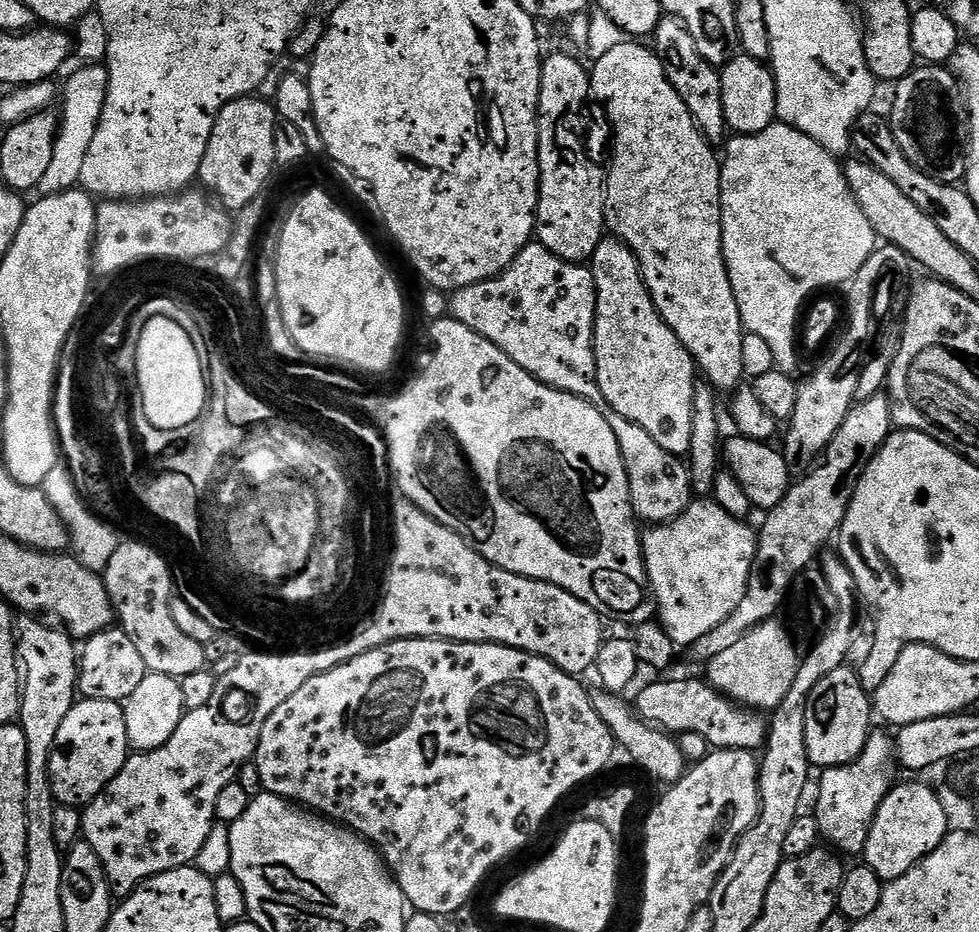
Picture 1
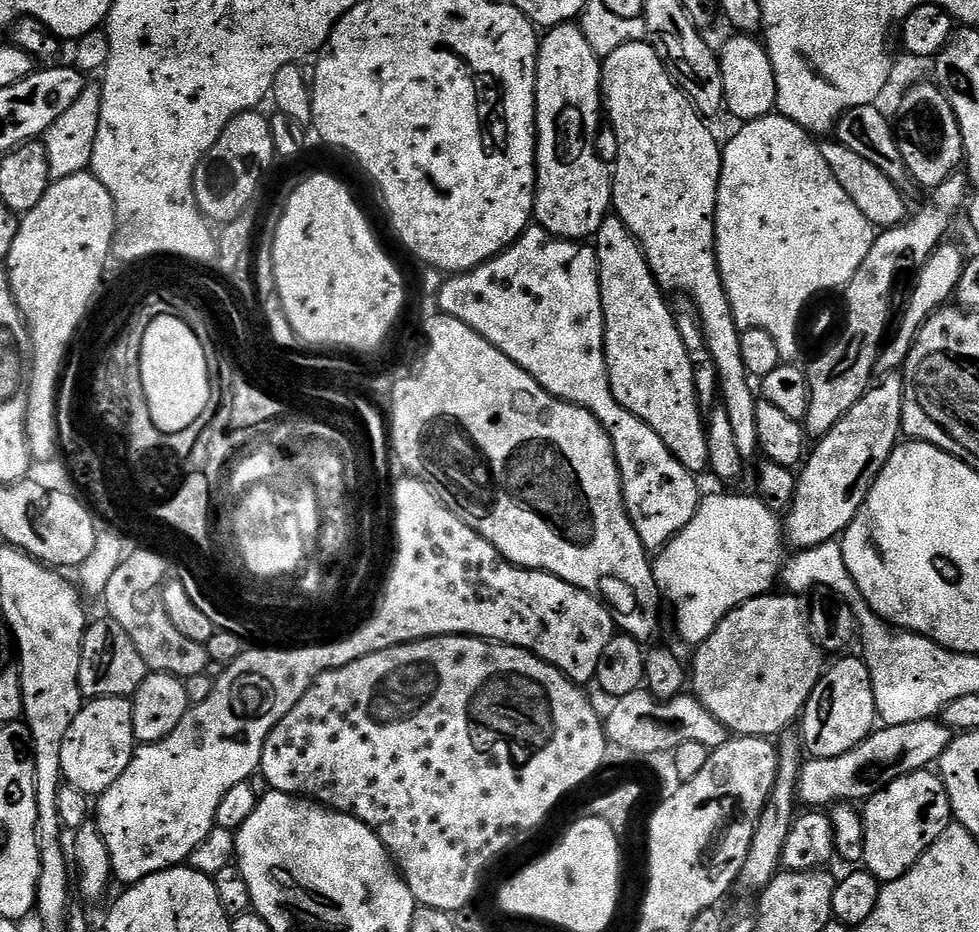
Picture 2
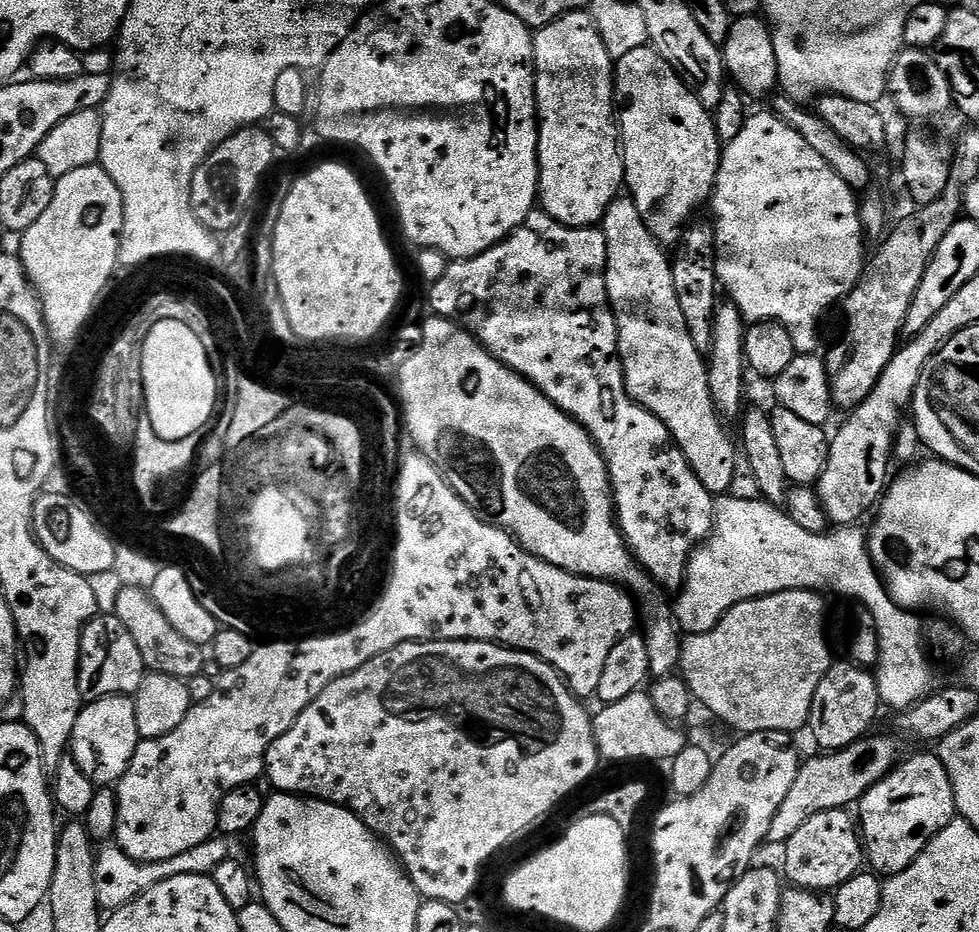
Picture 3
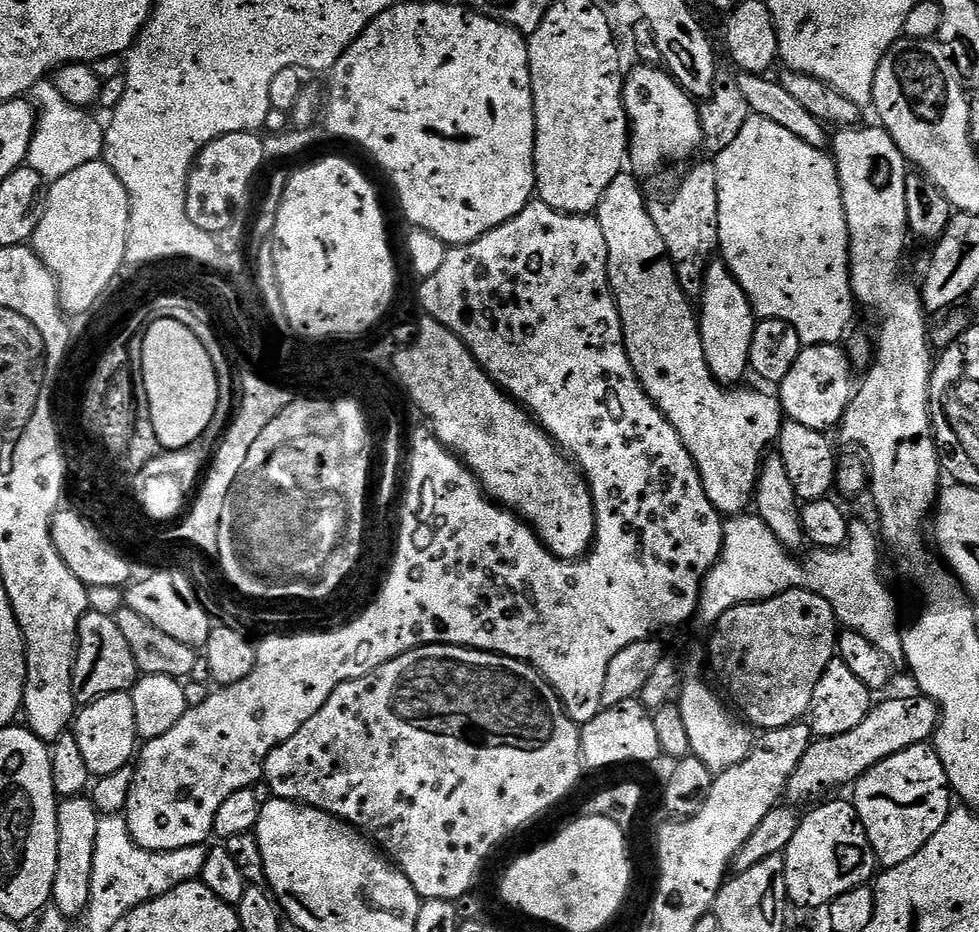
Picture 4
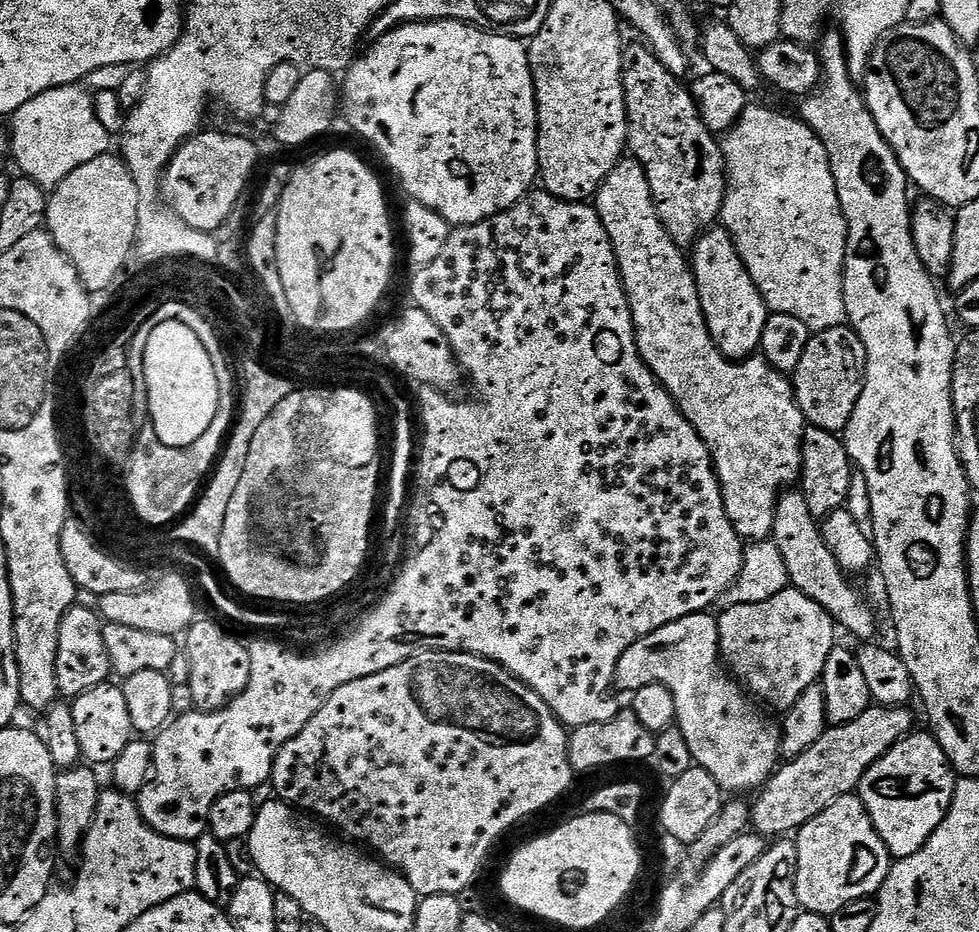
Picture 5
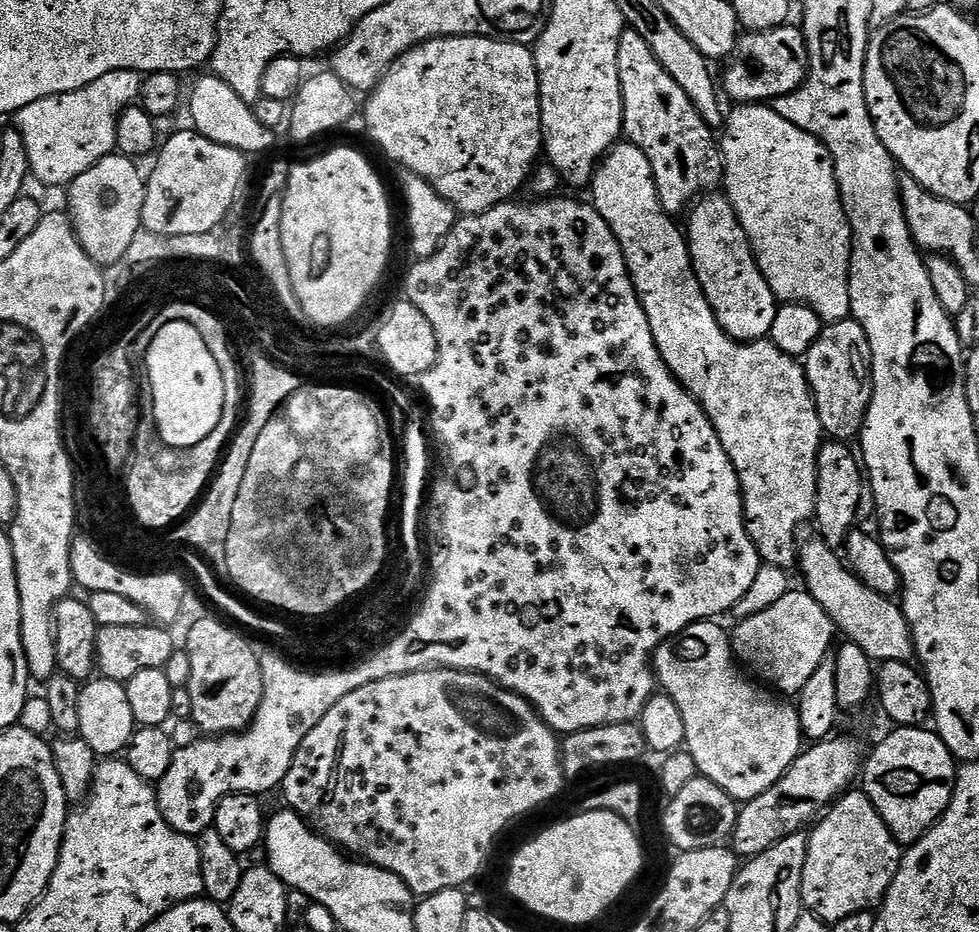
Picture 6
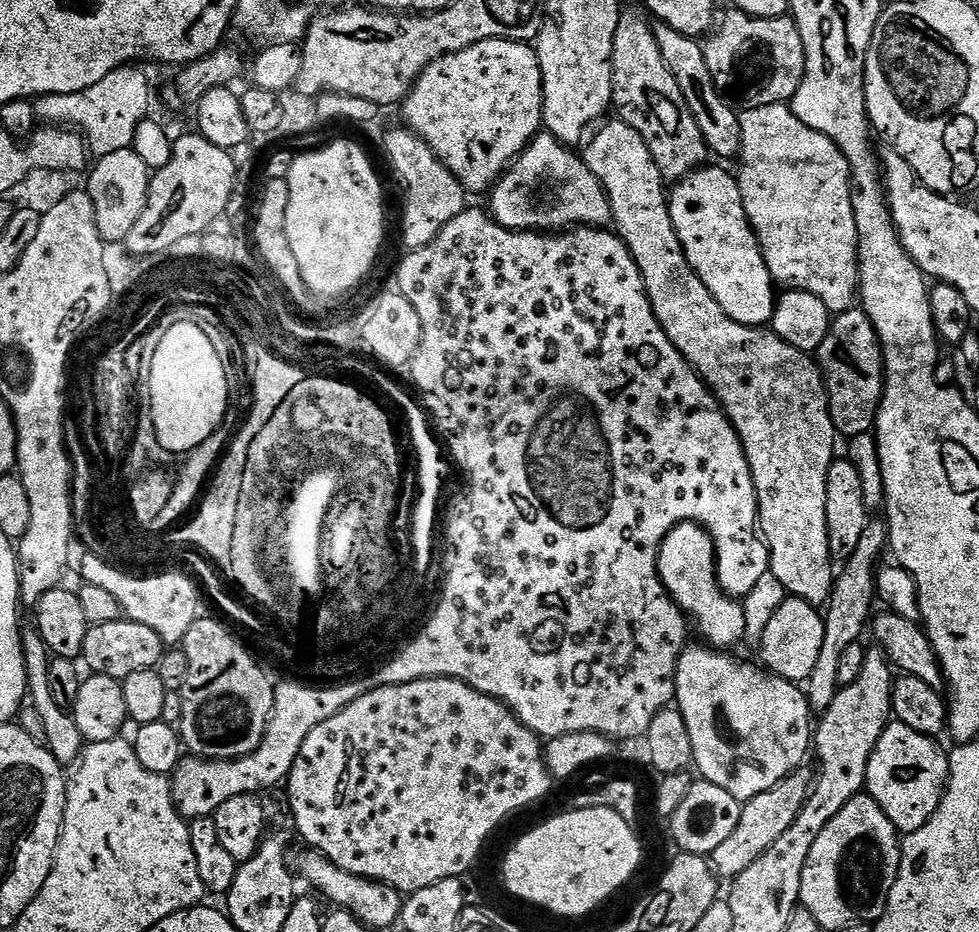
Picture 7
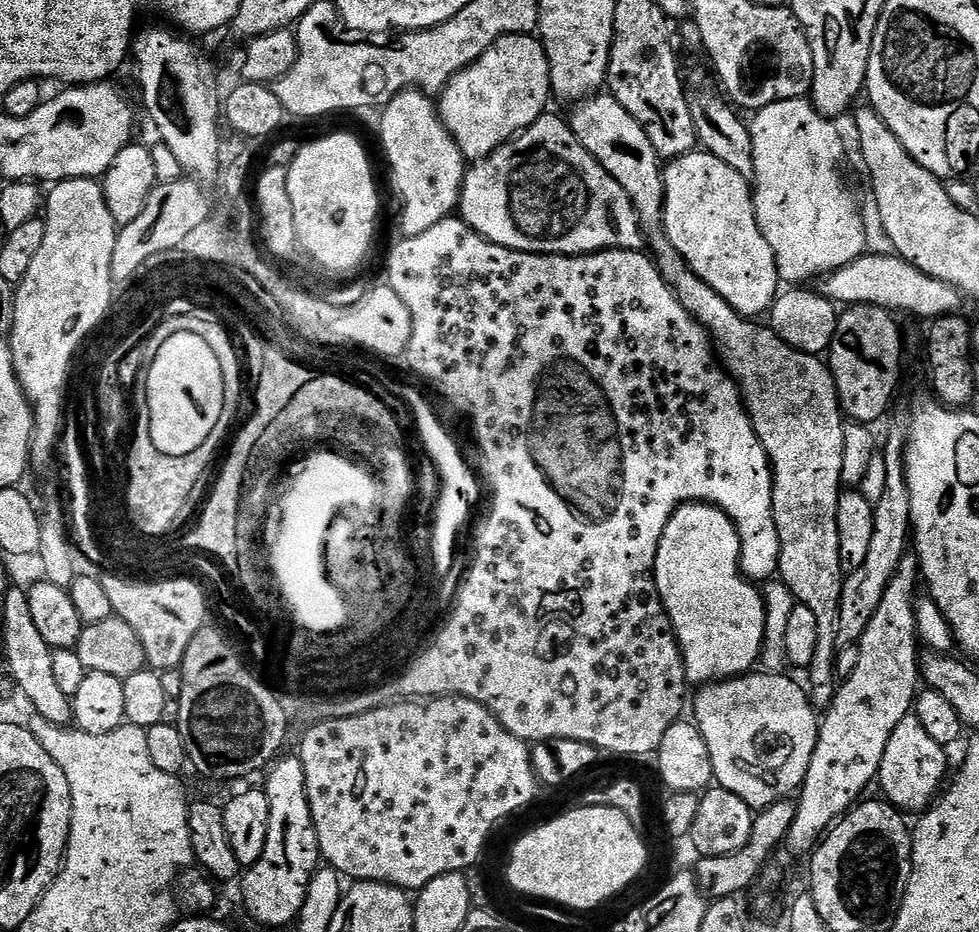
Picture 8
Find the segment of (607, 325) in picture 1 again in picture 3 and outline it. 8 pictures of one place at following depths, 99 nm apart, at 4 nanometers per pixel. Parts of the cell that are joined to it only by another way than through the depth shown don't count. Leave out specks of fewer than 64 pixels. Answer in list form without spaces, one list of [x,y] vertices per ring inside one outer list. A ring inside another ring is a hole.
[[[617,198],[608,207],[602,231],[606,238],[608,304],[616,319],[628,397],[663,422],[708,492],[727,493],[736,476],[738,448],[732,445],[712,401],[705,353],[694,346],[690,330],[686,330],[686,318],[682,318],[682,306],[674,294],[669,253],[664,253],[667,251],[650,234],[631,198]]]

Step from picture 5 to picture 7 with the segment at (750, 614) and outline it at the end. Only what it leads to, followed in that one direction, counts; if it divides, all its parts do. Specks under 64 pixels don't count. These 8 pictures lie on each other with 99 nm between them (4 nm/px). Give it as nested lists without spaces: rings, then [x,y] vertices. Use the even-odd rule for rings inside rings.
[[[795,598],[783,599],[774,618],[758,637],[759,659],[773,676],[781,676],[793,682],[806,682],[818,662],[818,654],[822,654],[823,637],[824,617],[817,605]]]

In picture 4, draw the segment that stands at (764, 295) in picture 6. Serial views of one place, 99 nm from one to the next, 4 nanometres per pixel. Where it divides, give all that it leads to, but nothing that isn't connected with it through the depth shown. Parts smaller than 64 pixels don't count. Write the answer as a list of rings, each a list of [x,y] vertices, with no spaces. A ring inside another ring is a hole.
[[[713,262],[706,270],[704,295],[698,300],[698,319],[702,354],[706,354],[706,366],[718,383],[736,386],[744,375],[749,375],[750,346],[758,323],[756,311],[746,298],[746,290],[738,286],[734,274],[723,262]]]

